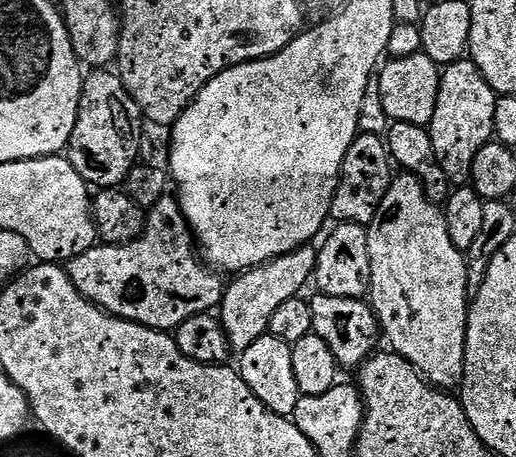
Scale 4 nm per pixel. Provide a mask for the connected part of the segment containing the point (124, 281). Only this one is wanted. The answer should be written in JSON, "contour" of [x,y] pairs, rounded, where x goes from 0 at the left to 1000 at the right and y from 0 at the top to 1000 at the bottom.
{"contour":[[[329,427],[314,431],[310,444],[287,460],[283,501],[262,527],[246,536],[192,532],[163,549],[163,558],[147,558],[147,567],[126,573],[124,586],[157,650],[192,667],[203,685],[262,702],[289,720],[343,722],[345,711],[372,698],[372,689],[421,678],[430,663],[432,608],[388,560],[360,473],[353,468],[345,440]]]}

